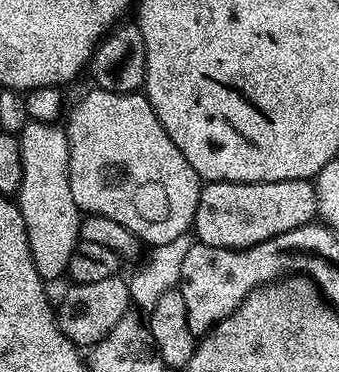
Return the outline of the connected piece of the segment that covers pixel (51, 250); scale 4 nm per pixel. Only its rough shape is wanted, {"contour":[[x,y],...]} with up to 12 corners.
{"contour":[[31,121],[16,202],[43,281],[80,242],[61,126]]}

